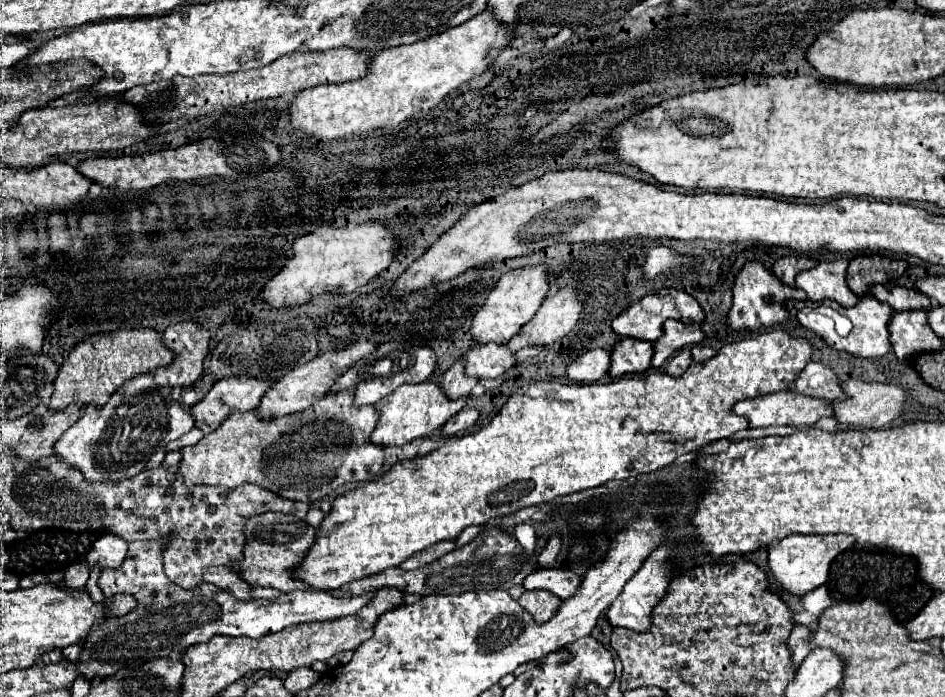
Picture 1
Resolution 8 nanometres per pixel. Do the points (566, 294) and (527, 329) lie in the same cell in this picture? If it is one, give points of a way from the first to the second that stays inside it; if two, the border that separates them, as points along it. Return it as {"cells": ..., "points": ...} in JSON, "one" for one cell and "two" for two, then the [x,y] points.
{"cells":"one","points":[[545,311]]}

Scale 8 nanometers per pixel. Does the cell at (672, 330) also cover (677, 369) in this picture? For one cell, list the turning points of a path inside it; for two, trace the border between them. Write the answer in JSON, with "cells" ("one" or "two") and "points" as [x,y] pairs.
{"cells":"two","points":[[663,370],[668,360],[670,360],[670,358],[677,351],[680,351],[685,347],[690,348]]}

